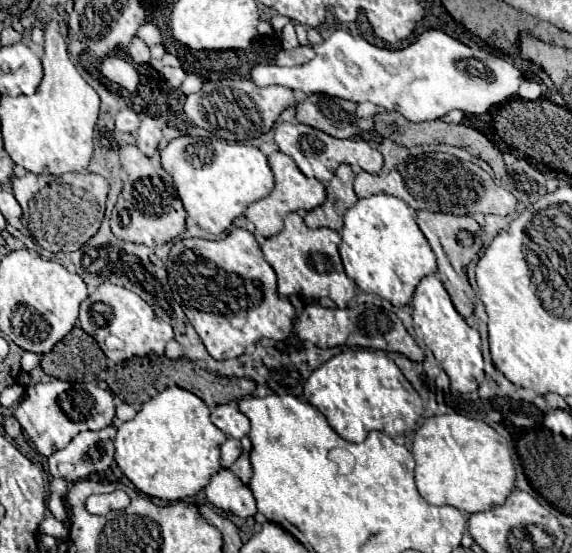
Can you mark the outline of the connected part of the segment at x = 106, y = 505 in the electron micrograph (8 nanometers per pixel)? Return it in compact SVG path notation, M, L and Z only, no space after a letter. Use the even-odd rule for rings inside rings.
M107 493L107 495L89 495L85 501L85 509L93 515L107 515L113 509L125 509L129 505L127 493Z

